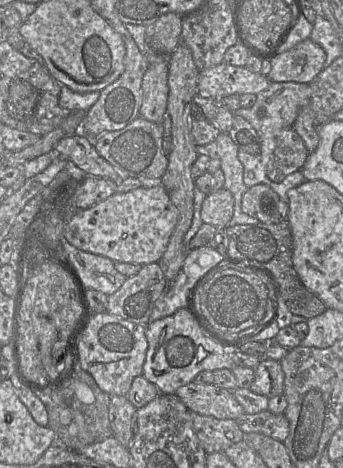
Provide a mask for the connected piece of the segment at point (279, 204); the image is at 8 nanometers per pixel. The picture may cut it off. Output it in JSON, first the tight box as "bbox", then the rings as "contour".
{"bbox":[242,184,289,224],"contour":[[[256,184],[244,193],[242,211],[261,223],[277,224],[288,220],[289,205],[270,186]]]}

